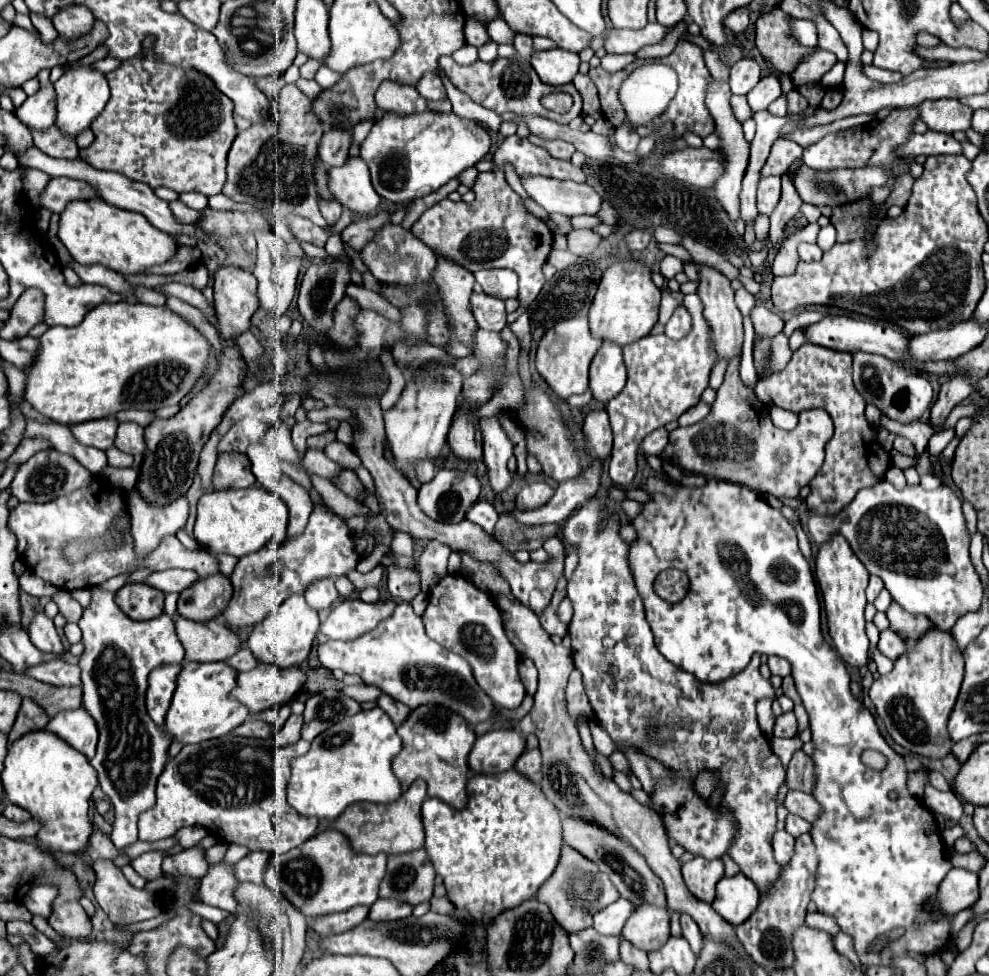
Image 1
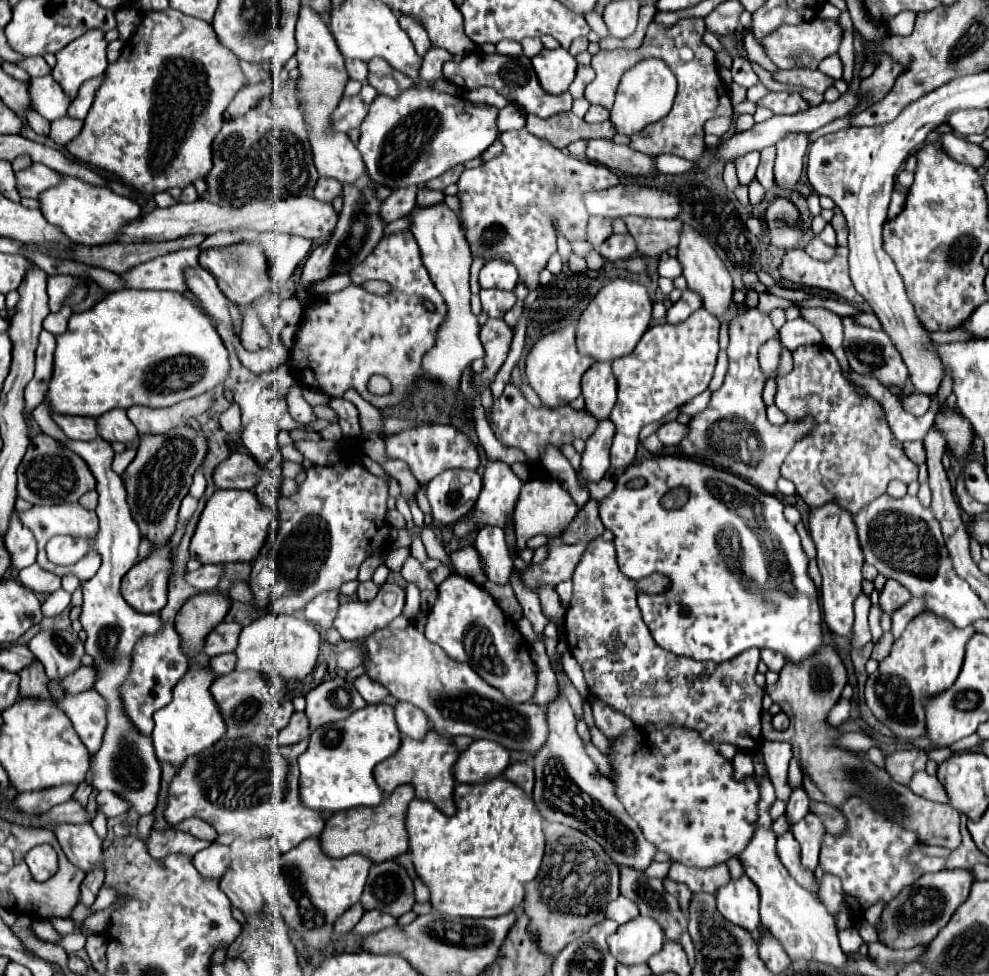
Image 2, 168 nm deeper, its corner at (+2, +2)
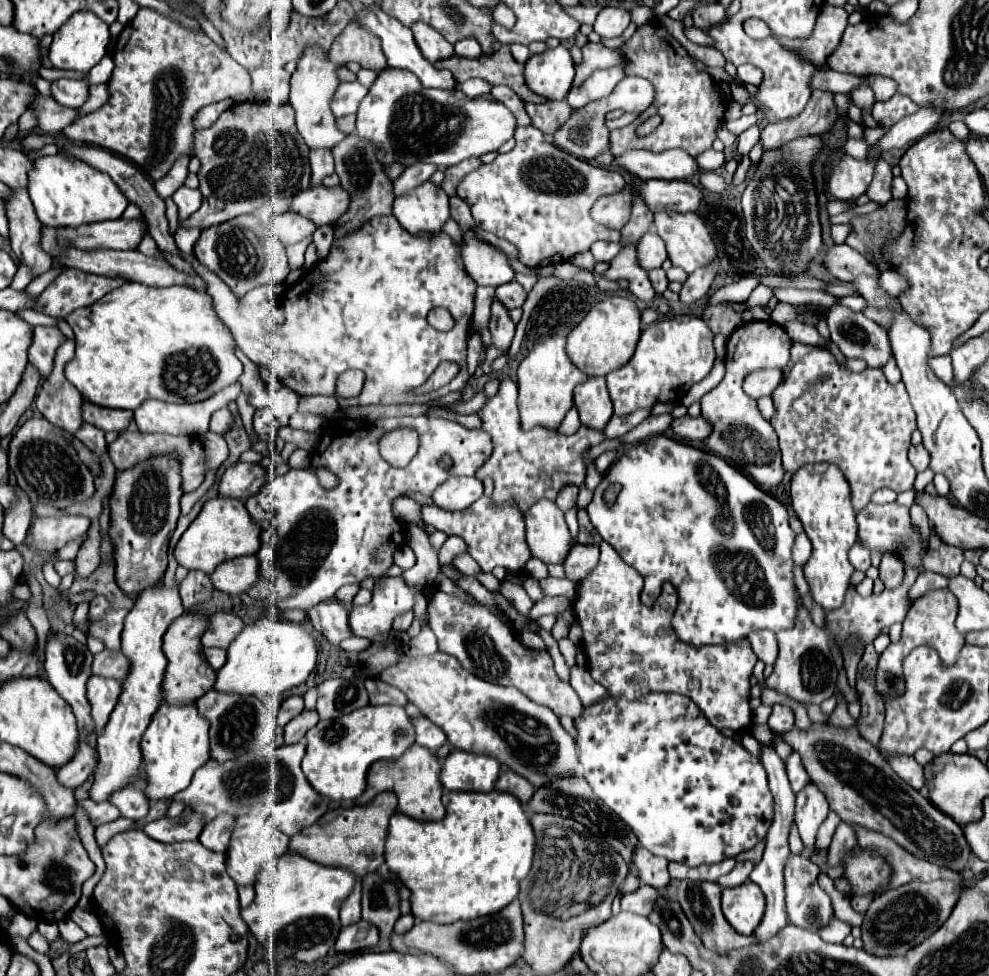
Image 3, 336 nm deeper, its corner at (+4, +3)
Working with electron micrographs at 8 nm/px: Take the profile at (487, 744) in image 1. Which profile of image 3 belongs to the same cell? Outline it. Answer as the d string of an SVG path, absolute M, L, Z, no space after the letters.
M453 749L443 763L441 783L447 791L493 791L499 767L499 761L491 755Z

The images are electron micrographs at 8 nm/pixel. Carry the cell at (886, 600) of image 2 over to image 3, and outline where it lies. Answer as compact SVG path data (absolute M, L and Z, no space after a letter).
M883 557L879 565L879 577L885 583L885 589L895 589L903 583L903 577L905 577L903 565L899 565L895 557Z

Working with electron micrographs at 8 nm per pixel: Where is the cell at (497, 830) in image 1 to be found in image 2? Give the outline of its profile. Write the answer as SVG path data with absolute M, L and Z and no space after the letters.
M495 778L487 784L457 784L453 800L457 806L455 816L445 816L427 800L413 800L409 804L405 828L409 834L409 852L415 872L429 888L429 902L437 912L471 918L503 916L523 902L525 882L531 882L539 872L545 848L545 820L533 806L533 800L505 778Z

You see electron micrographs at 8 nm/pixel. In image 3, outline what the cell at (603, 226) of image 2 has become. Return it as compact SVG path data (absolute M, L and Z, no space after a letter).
M625 189L621 193L613 193L609 197L599 199L591 209L593 221L617 231L621 231L621 227L629 221L629 215L631 215L631 201L627 201Z

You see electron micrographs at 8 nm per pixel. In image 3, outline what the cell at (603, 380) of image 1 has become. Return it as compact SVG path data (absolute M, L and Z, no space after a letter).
M589 377L585 383L577 385L575 407L579 409L583 425L595 425L595 429L601 431L613 415L613 405L605 377Z

